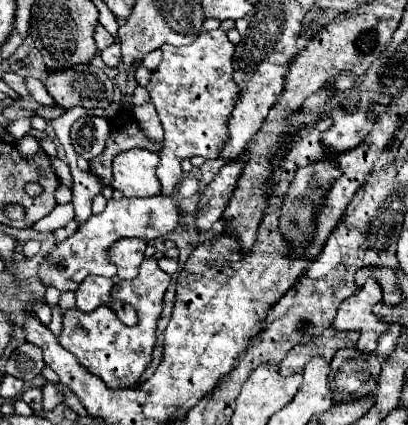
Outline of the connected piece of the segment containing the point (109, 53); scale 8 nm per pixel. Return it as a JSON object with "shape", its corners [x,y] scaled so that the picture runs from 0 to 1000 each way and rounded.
{"shape":[[[287,96],[282,106],[252,115],[252,120],[248,120],[248,139],[252,139],[267,158],[287,158],[292,144],[297,144],[297,101]]]}

